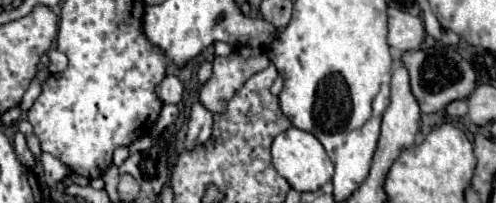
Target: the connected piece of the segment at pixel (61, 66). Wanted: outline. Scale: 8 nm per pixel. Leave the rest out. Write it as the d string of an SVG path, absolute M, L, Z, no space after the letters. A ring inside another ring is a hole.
M50 49L47 52L49 57L49 64L47 66L48 71L52 74L62 72L68 66L68 58L64 53L58 51L57 49Z

